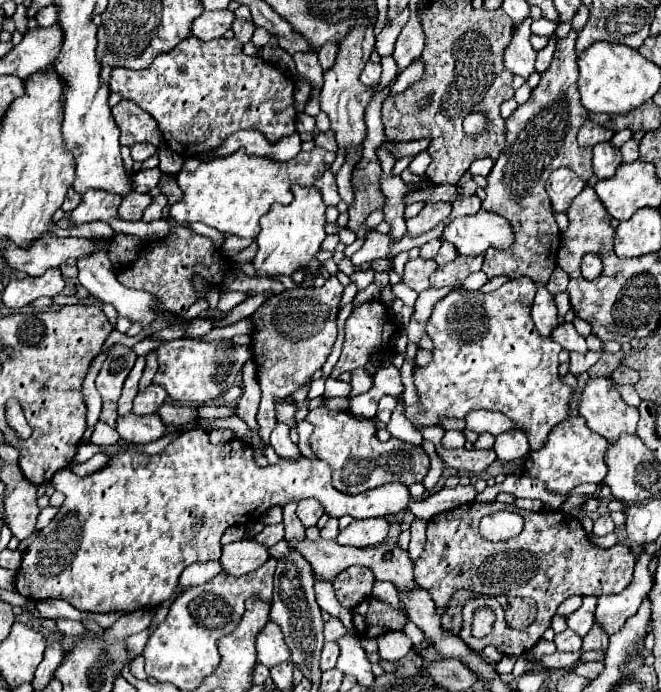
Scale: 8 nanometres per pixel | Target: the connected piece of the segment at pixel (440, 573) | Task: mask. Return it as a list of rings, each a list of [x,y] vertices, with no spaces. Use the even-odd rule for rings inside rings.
[[[470,502],[470,504],[458,506],[458,508],[454,508],[454,510],[448,510],[448,512],[442,512],[442,514],[438,514],[438,516],[434,516],[434,518],[428,522],[428,542],[426,542],[424,554],[414,562],[414,580],[416,580],[416,584],[430,592],[430,596],[432,596],[432,600],[434,600],[434,604],[436,604],[438,608],[446,608],[446,602],[448,602],[450,594],[456,592],[456,590],[462,590],[462,588],[472,588],[474,592],[484,594],[484,596],[498,596],[498,594],[506,594],[506,596],[530,596],[530,598],[536,602],[536,606],[538,606],[538,616],[536,616],[536,620],[534,620],[528,628],[524,628],[524,630],[514,630],[514,628],[510,628],[510,626],[506,624],[504,610],[502,610],[500,604],[498,604],[498,608],[494,608],[494,614],[496,614],[494,630],[492,630],[488,636],[484,636],[484,638],[474,638],[474,636],[472,636],[472,632],[470,632],[472,612],[464,612],[464,622],[462,622],[460,636],[462,636],[462,640],[464,640],[470,648],[474,648],[476,652],[482,652],[484,646],[494,646],[494,648],[498,648],[498,652],[504,654],[504,656],[522,656],[522,654],[526,654],[526,652],[528,652],[528,650],[530,650],[530,648],[532,648],[532,646],[542,638],[544,630],[550,626],[550,620],[552,620],[552,616],[556,614],[556,608],[560,606],[562,600],[566,600],[568,596],[574,596],[574,594],[578,594],[578,596],[592,596],[592,594],[594,594],[594,596],[602,596],[602,594],[620,594],[620,592],[630,584],[630,580],[632,580],[632,570],[634,570],[634,556],[630,554],[630,548],[628,548],[626,544],[614,544],[614,546],[608,548],[608,550],[606,550],[606,548],[598,548],[596,544],[592,544],[592,542],[588,540],[588,536],[586,536],[582,524],[580,524],[572,514],[564,514],[564,512],[526,512],[526,510],[520,510],[520,516],[524,518],[524,530],[522,530],[522,534],[518,534],[516,538],[510,538],[510,540],[506,540],[506,542],[488,542],[488,540],[484,540],[484,538],[478,534],[478,522],[480,522],[482,516],[492,514],[492,512],[498,512],[498,510],[518,512],[518,508],[516,508],[514,504],[498,504],[498,502],[492,502],[492,504],[478,504],[478,502]]]

